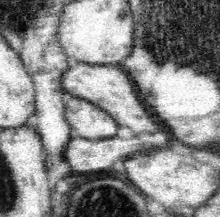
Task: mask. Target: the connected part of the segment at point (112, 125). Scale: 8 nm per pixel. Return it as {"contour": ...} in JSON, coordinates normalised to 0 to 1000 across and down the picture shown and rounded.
{"contour":[[[327,429],[295,433],[291,461],[295,539],[350,627],[386,641],[468,641],[527,622],[545,576],[468,493]]]}

